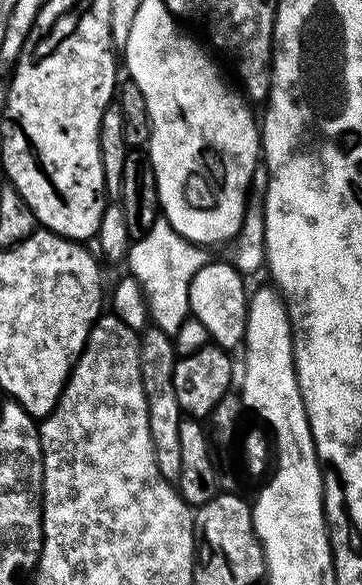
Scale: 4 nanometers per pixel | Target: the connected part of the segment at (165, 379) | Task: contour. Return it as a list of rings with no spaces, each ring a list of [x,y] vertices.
[[[157,327],[148,329],[147,333],[142,333],[139,342],[139,365],[149,410],[149,434],[153,438],[153,454],[157,454],[157,470],[161,470],[166,480],[175,482],[181,474],[181,422],[185,418],[179,409],[177,390],[173,390],[173,370],[177,359],[175,341]]]

